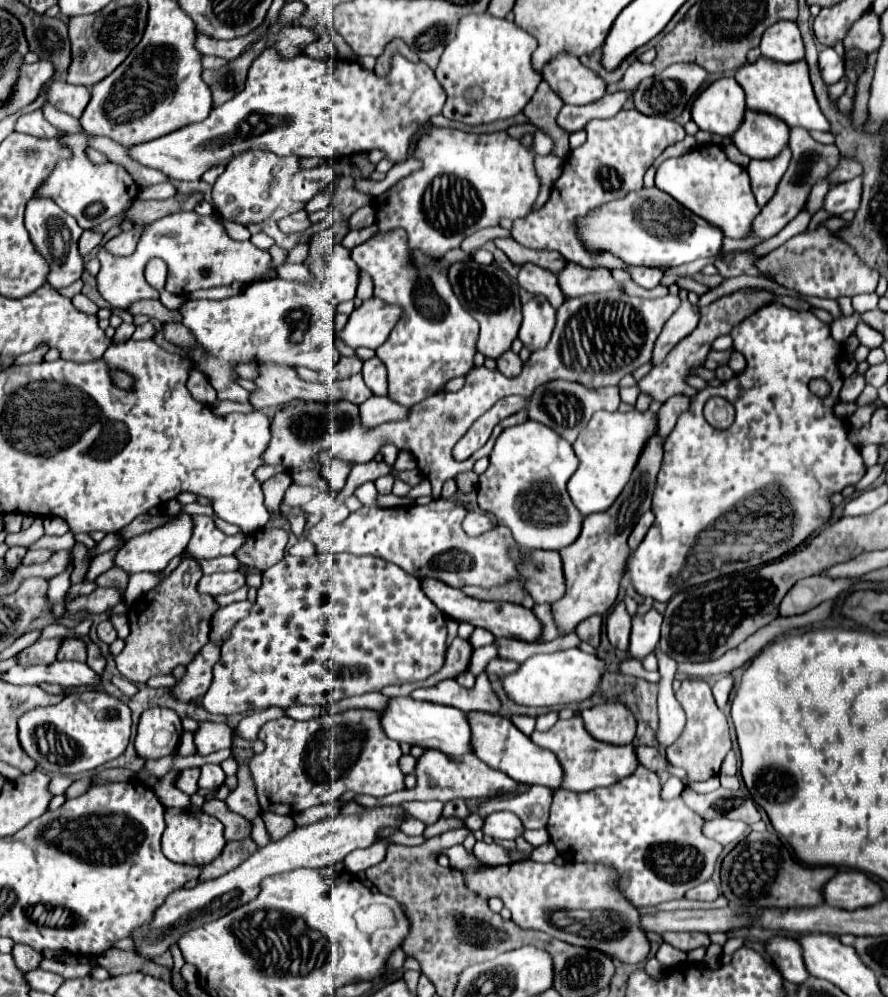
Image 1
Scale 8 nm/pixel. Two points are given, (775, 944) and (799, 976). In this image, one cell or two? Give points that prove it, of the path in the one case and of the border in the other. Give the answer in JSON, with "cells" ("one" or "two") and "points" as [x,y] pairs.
{"cells":"one","points":[[796,962]]}

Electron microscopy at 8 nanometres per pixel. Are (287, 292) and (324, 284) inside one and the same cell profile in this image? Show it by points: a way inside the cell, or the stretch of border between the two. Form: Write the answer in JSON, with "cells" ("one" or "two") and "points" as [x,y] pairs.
{"cells":"one","points":[[312,298],[326,287]]}

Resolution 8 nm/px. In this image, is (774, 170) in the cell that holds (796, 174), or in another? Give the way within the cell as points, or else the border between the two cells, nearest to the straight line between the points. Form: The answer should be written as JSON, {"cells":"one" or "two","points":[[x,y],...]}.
{"cells":"two","points":[[760,208],[767,205],[775,196],[776,188],[789,168],[792,159],[792,151],[789,145]]}

